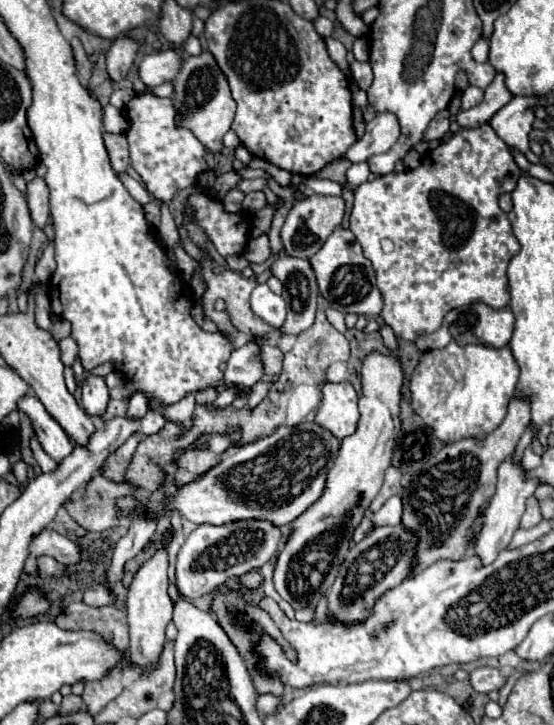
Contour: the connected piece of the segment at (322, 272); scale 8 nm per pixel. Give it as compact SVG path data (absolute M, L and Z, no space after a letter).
M336 227L336 231L332 231L332 235L322 245L322 249L316 255L312 255L310 265L316 273L320 293L330 303L332 309L338 309L342 313L366 315L366 317L376 317L380 313L380 307L384 305L384 301L376 287L372 265L364 257L360 243L356 241L350 229Z

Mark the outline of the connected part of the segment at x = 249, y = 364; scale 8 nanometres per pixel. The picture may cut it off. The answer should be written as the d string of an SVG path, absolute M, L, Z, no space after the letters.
M250 339L242 347L232 351L224 379L226 383L238 383L242 387L252 387L264 379L260 343L256 339Z

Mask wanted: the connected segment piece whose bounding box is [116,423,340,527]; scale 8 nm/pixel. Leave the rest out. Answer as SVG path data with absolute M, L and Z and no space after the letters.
M316 423L280 427L276 435L268 435L268 439L260 439L260 443L228 449L212 469L182 485L170 499L166 497L166 501L148 499L148 503L140 503L134 497L116 499L118 517L136 515L140 507L144 507L148 519L160 519L166 511L176 511L182 519L196 525L226 525L244 519L262 519L276 527L284 527L322 495L326 473L334 463L338 449L340 441L332 439L332 435Z

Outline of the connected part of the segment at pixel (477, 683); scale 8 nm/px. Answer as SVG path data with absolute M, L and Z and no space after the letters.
M476 667L476 669L470 671L468 681L470 681L474 691L490 693L492 689L500 689L506 679L500 673L500 669L494 669L494 667Z

